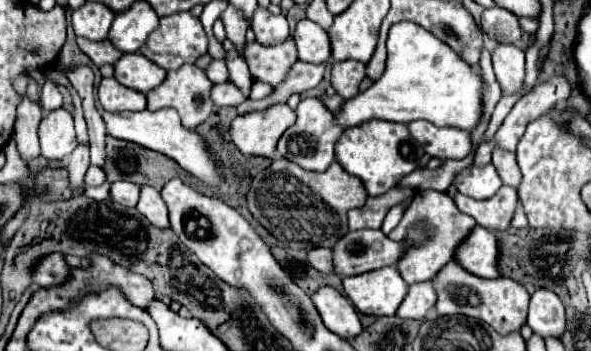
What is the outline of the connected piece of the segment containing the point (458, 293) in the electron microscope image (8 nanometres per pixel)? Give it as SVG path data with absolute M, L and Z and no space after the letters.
M447 262L445 268L439 270L435 276L435 290L437 290L437 304L435 310L441 316L453 316L463 314L477 320L487 322L493 326L499 334L511 334L519 332L527 318L527 306L529 306L529 292L525 286L511 278L479 278L469 272L465 272L459 264Z

